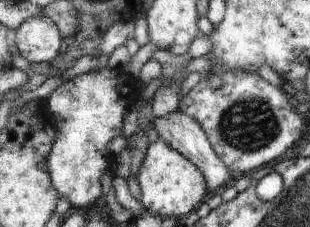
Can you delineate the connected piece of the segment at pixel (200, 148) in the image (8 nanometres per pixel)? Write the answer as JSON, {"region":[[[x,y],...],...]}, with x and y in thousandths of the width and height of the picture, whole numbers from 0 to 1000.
{"region":[[[577,471],[552,502],[526,507],[523,515],[497,515],[497,559],[510,577],[513,612],[529,630],[558,643],[558,652],[584,674],[594,692],[606,696],[645,753],[658,767],[661,802],[677,859],[684,841],[697,841],[703,824],[723,824],[752,758],[745,758],[716,718],[716,705],[697,683],[697,670],[684,656],[665,581],[652,568],[645,542],[639,542],[619,511],[594,498]]]}

